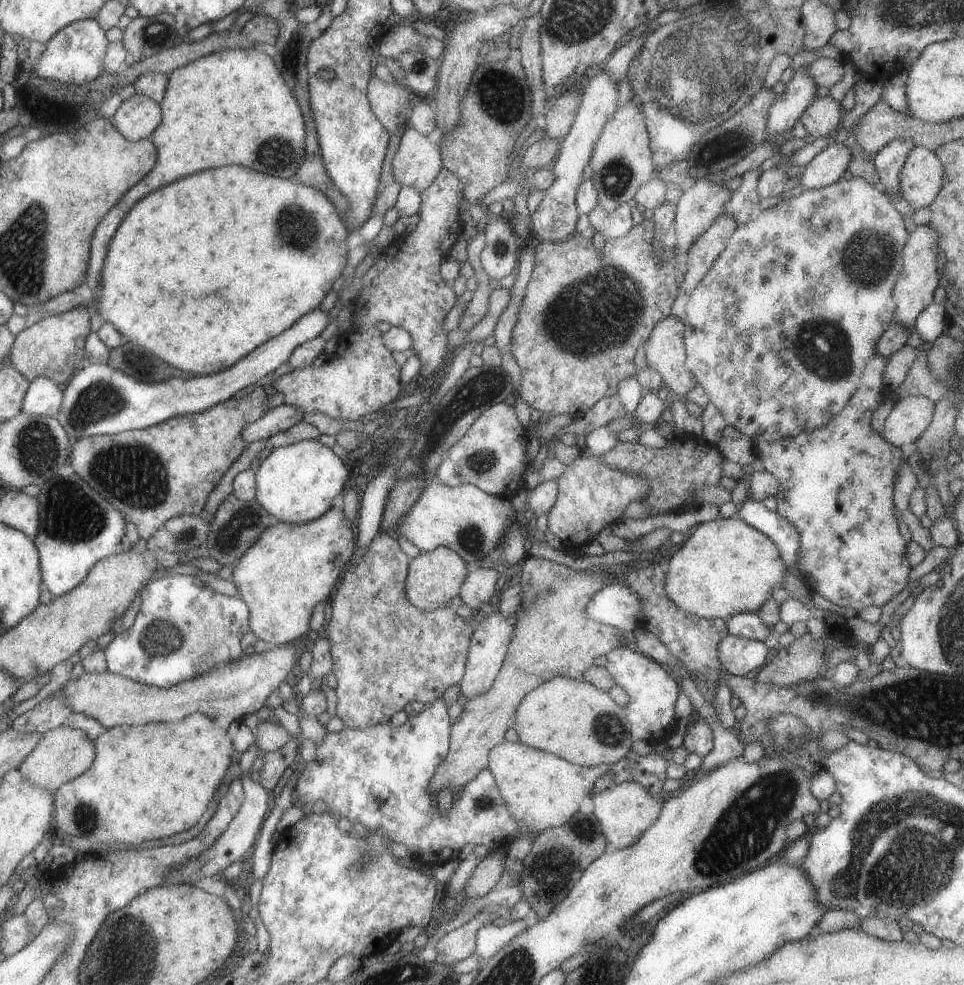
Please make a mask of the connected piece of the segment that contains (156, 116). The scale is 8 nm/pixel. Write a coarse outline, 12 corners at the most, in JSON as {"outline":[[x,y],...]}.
{"outline":[[135,94],[110,119],[123,138],[149,138],[159,104]]}

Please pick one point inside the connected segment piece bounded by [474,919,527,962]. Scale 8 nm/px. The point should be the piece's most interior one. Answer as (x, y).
(489, 938)

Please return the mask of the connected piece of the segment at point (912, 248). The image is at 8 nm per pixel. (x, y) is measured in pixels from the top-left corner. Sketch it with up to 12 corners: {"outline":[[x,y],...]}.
{"outline":[[912,227],[892,290],[894,320],[911,328],[938,287],[938,234]]}

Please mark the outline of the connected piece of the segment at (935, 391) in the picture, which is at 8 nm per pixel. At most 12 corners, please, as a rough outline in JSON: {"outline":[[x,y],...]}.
{"outline":[[920,352],[895,390],[933,404],[946,391],[926,367]]}

